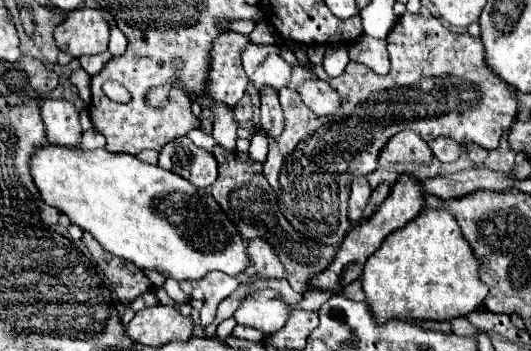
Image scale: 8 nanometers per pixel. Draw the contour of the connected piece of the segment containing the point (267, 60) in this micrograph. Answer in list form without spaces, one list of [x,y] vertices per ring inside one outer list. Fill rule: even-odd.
[[[252,41],[242,51],[244,71],[258,89],[262,85],[274,85],[280,91],[290,83],[290,65],[278,53],[280,45],[256,45]]]

